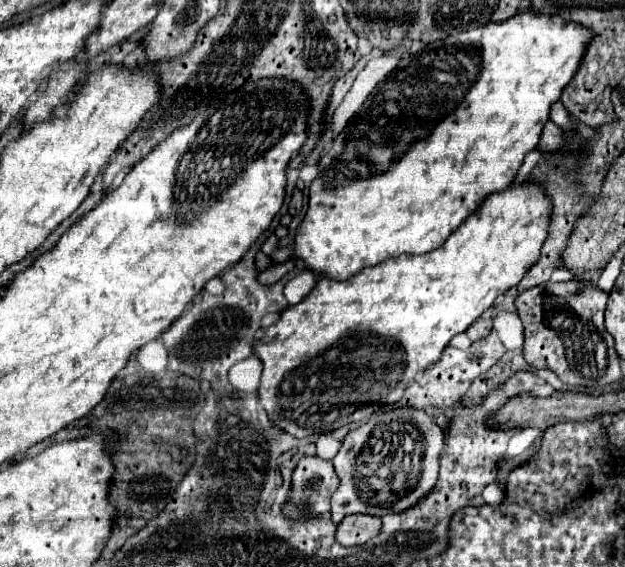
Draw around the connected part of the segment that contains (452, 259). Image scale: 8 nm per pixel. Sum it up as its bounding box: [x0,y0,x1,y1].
[253,185,551,437]

